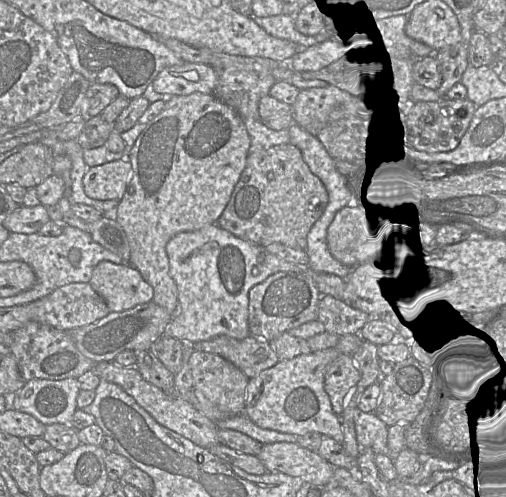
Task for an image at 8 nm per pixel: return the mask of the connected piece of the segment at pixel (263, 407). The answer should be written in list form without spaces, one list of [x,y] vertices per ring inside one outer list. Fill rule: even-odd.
[[[360,333],[342,335],[335,347],[299,355],[288,360],[279,360],[273,367],[249,379],[244,415],[264,429],[297,436],[308,432],[318,432],[343,445],[341,416],[332,409],[329,396],[325,391],[324,377],[327,367],[335,358],[341,354],[352,355],[362,342]]]

